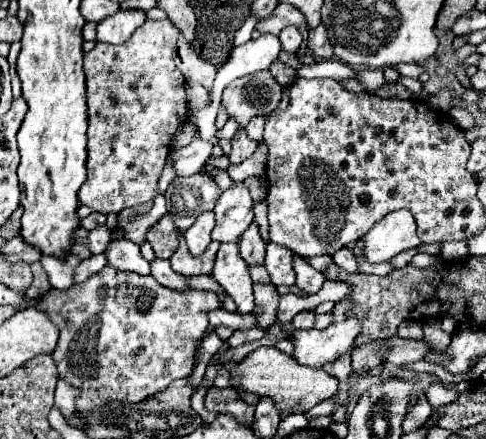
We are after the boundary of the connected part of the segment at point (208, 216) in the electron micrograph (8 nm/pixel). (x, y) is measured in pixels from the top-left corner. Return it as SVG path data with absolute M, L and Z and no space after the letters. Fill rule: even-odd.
M205 211L201 217L197 217L195 225L185 233L185 241L193 255L201 255L207 249L207 245L211 243L213 225L215 225L215 213Z

